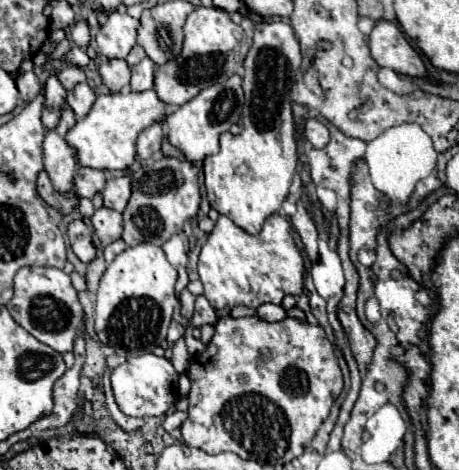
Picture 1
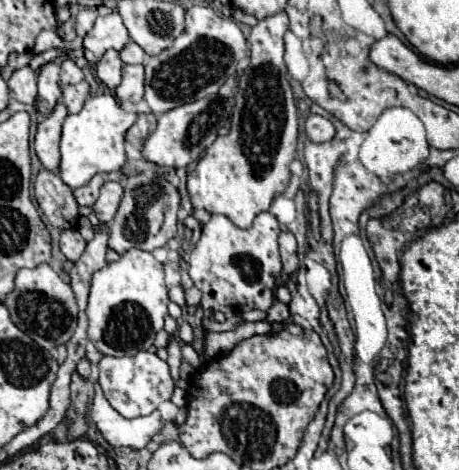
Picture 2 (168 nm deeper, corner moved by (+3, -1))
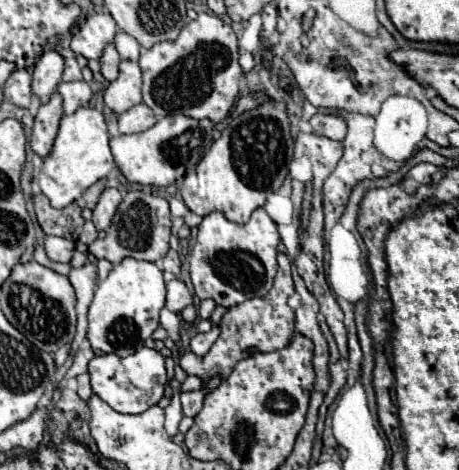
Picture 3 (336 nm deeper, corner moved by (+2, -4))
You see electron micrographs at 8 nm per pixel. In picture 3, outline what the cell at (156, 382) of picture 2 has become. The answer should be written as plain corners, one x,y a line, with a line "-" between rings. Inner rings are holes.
142,346
142,350
136,350
132,356
126,358
120,358
116,354
94,356
88,362
88,374
92,392
122,414
140,414
150,406
158,404
158,400
164,396
164,386
168,382
164,356
158,350
146,346

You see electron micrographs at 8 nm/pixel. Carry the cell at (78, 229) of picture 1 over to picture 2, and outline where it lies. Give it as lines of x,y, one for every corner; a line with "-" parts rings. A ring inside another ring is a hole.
65,229
61,233
61,251
69,261
77,261
85,251
85,245
87,241
81,237
77,229

